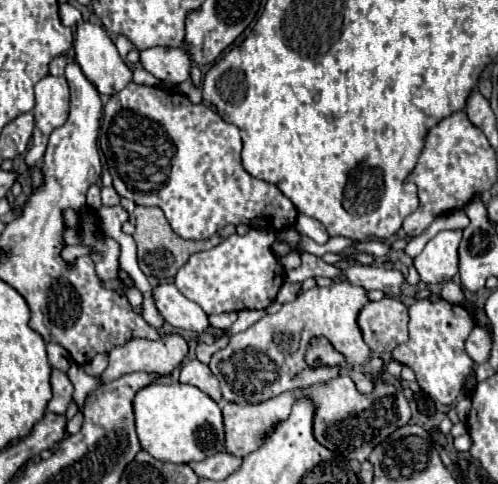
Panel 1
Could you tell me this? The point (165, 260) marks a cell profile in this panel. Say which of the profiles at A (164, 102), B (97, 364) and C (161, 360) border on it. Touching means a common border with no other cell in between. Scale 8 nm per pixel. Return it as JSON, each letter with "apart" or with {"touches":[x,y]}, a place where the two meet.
{"A":{"touches":[171,226]},"B":"apart","C":"apart"}

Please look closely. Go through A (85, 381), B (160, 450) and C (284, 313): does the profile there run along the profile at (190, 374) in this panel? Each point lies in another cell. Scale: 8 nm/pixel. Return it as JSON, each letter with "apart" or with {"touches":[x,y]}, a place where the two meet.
{"A":"apart","B":{"touches":[201,391]},"C":{"touches":[218,382]}}

